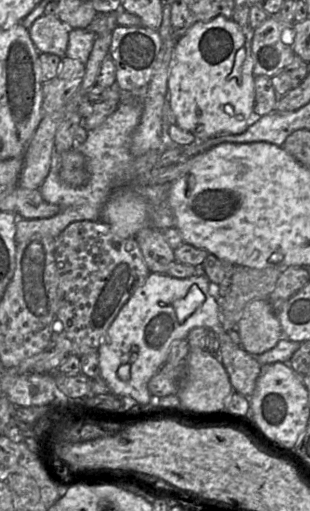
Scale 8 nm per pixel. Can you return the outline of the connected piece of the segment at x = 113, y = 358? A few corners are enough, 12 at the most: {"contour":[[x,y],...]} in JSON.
{"contour":[[151,272],[98,348],[116,396],[148,404],[175,340],[220,328],[204,273]]}

